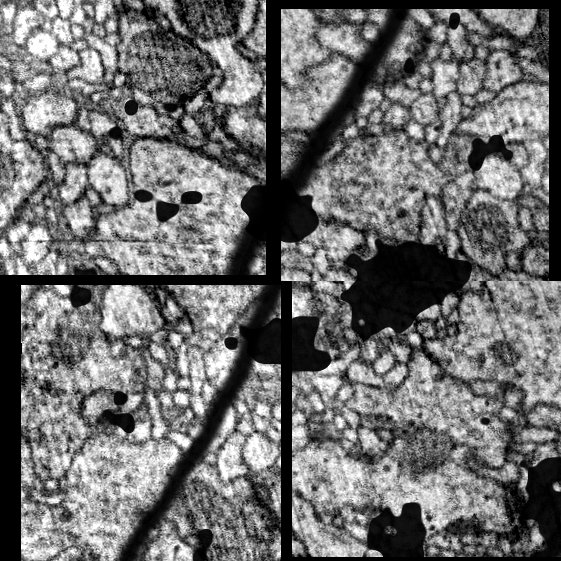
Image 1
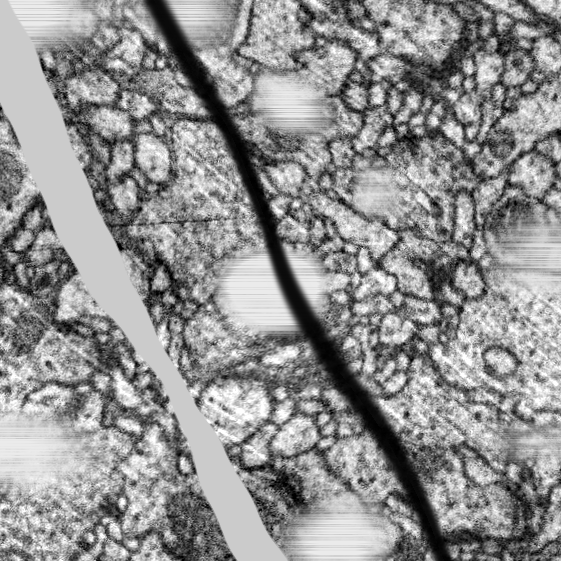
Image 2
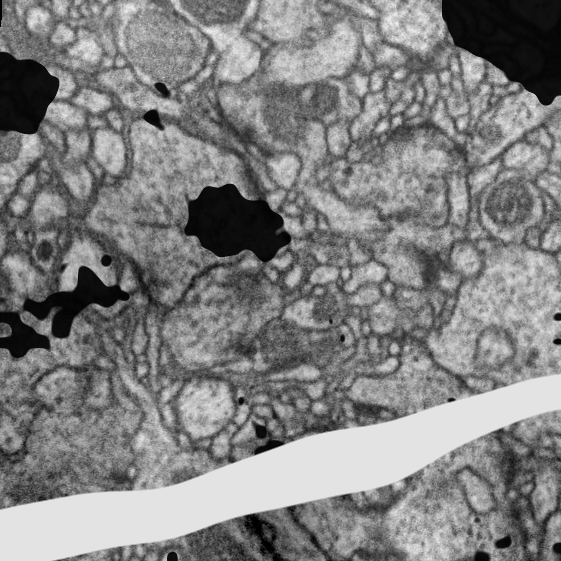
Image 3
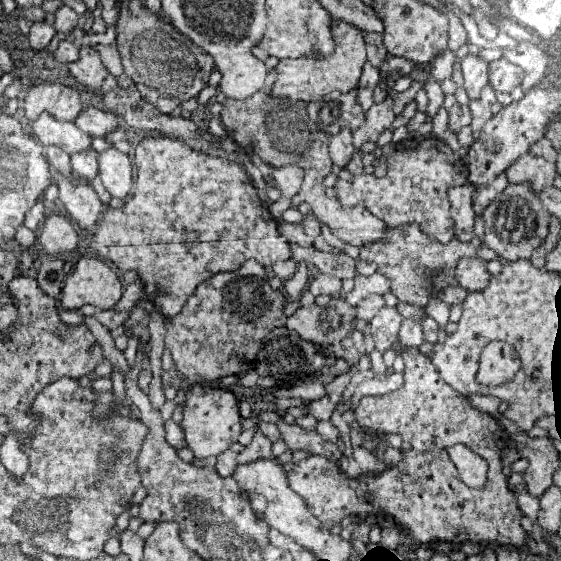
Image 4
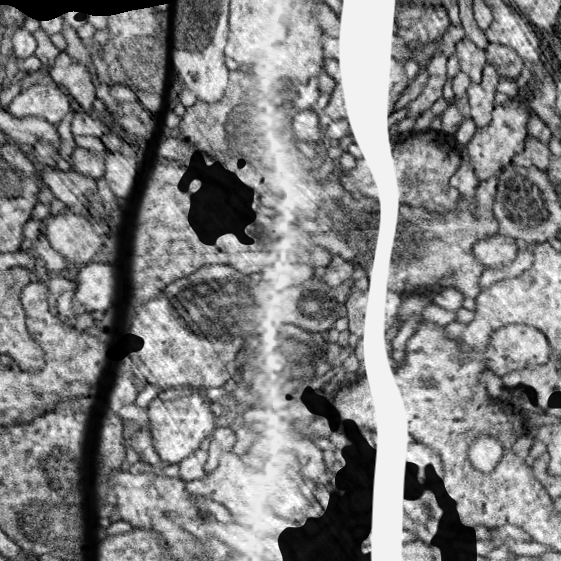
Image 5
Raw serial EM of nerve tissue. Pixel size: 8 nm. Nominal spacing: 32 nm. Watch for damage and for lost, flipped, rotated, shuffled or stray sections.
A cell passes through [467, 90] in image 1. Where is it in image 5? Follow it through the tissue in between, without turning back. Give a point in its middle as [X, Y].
[509, 65]

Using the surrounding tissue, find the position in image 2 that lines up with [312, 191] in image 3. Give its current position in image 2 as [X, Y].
[319, 197]

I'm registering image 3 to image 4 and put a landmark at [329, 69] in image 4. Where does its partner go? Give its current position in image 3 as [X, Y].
[325, 54]

